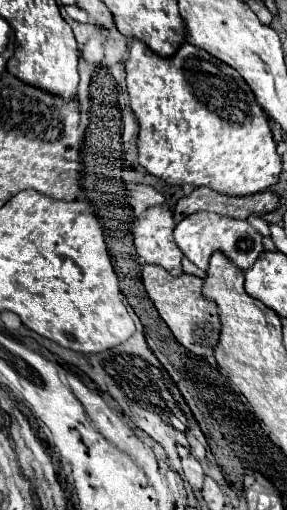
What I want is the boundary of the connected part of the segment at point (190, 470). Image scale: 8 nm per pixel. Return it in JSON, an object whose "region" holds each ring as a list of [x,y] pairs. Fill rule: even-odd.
{"region":[[[180,447],[178,453],[180,453],[182,469],[184,469],[184,475],[186,475],[188,483],[190,483],[190,487],[192,489],[200,489],[202,487],[202,481],[204,481],[202,465],[198,463],[198,459],[194,455],[190,455],[190,451],[186,451],[186,447]]]}

